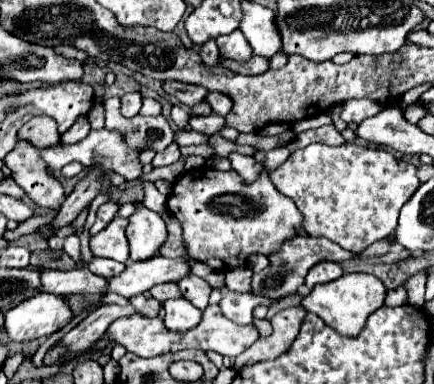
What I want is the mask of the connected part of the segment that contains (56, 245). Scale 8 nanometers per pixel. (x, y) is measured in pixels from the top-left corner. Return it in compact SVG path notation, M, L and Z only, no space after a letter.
M73 227L62 228L56 235L49 238L48 248L51 249L51 251L55 251L55 253L59 253L59 251L63 249L65 237L67 237L69 233L73 233L73 231L75 231Z

